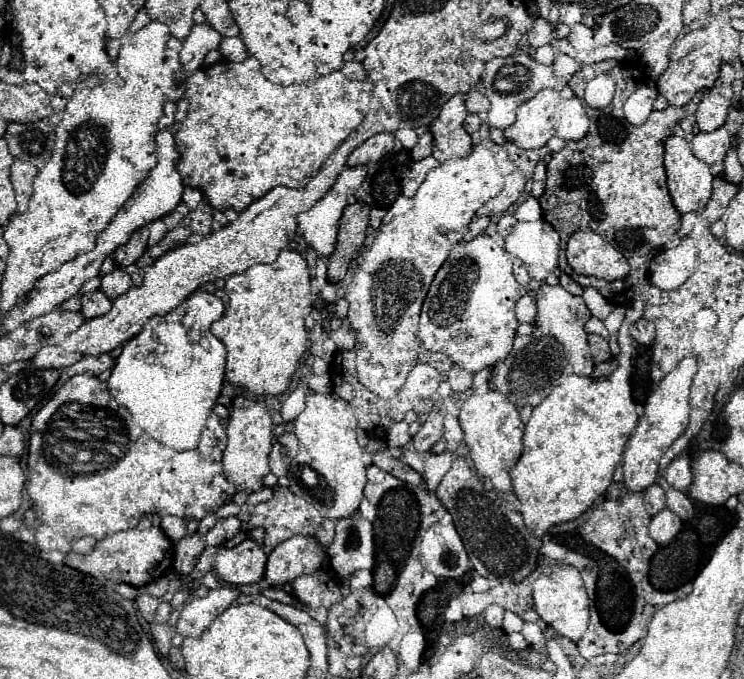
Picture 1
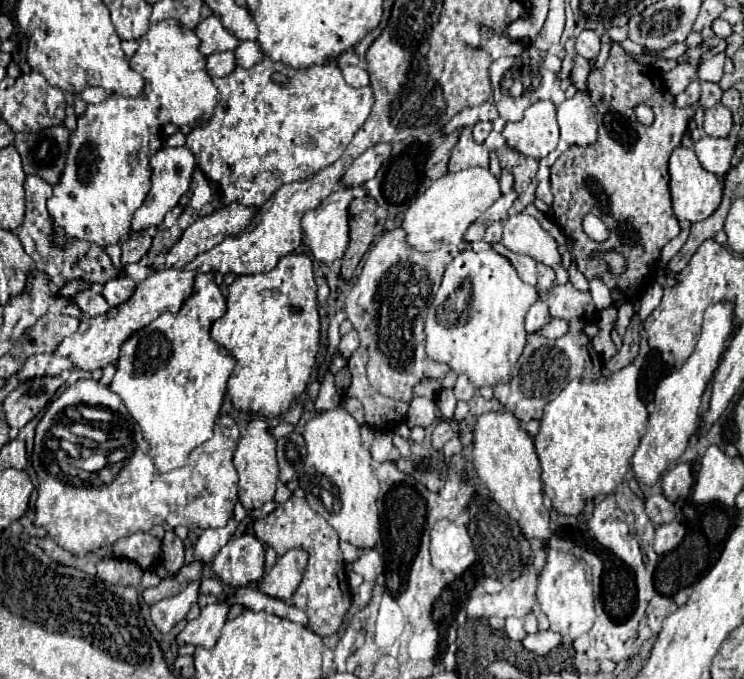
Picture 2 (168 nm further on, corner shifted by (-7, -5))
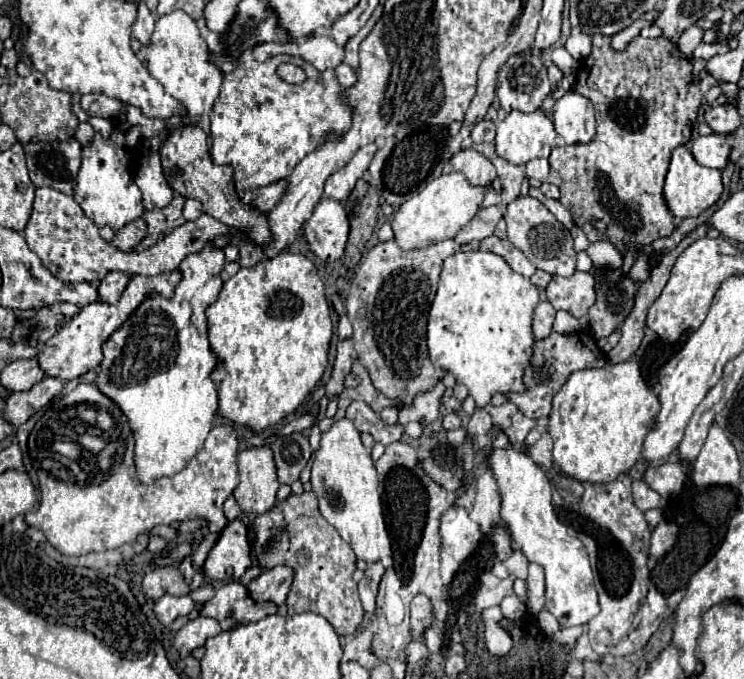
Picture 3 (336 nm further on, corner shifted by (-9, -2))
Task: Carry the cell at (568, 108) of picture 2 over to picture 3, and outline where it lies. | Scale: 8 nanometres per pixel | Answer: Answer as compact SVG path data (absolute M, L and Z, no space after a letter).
M569 90L553 106L553 124L565 144L591 142L595 138L595 108L585 96Z

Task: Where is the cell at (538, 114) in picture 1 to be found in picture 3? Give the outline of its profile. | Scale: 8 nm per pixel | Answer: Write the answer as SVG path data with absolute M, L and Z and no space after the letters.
M519 110L509 112L503 122L497 122L497 136L495 136L495 152L509 164L527 164L533 158L547 158L549 152L555 148L555 128L551 118L545 116L543 110L535 110L533 114L525 114Z

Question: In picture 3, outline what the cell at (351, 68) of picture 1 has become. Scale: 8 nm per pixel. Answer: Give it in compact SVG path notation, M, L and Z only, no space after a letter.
M339 64L339 66L335 68L335 76L337 76L337 82L339 82L341 86L351 86L351 84L355 84L355 80L357 80L355 70L353 70L351 66L347 66L347 64Z

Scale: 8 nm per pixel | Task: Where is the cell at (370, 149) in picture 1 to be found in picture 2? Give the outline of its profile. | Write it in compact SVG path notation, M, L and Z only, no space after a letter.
M377 143L375 147L367 149L363 155L359 155L351 167L343 175L343 183L347 187L359 187L365 181L373 179L377 175L377 169L391 159L392 146L389 143Z

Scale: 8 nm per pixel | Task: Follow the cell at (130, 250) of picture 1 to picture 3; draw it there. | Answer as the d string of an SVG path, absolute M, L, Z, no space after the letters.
M137 218L135 222L129 222L127 226L123 226L123 230L117 230L115 236L113 236L113 244L123 250L123 252L129 252L133 250L143 238L145 238L145 232L147 232L147 224L143 218Z

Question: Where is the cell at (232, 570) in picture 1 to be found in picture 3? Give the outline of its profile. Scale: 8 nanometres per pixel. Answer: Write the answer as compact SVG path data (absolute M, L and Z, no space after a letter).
M241 520L229 522L221 530L215 546L211 548L203 564L205 578L211 582L239 580L241 574L251 566L249 552L247 526Z

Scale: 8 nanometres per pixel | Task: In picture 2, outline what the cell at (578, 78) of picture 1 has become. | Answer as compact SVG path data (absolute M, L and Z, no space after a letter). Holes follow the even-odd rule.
M613 43L609 59L605 63L603 69L591 71L589 73L589 81L587 81L587 91L591 95L591 99L595 99L595 107L597 107L597 123L599 123L599 139L593 145L587 147L569 147L551 167L551 191L553 191L553 219L555 223L565 231L565 235L573 241L571 245L571 255L573 255L573 263L577 263L579 271L587 277L587 281L591 281L593 277L599 277L611 291L617 289L621 291L629 301L637 301L641 291L645 287L643 281L647 279L647 275L653 271L655 263L659 261L661 249L665 247L665 243L669 243L671 239L675 239L679 235L679 221L673 213L671 207L671 191L669 191L669 157L673 153L675 147L681 145L681 137L687 131L687 123L691 119L691 115L695 113L695 107L685 107L685 109L677 109L673 107L669 101L665 101L663 97L663 87L659 79L651 79L647 75L647 69L637 65L635 61L629 59L629 55L617 45ZM609 95L613 101L609 105L601 103L601 97ZM645 103L649 107L653 107L655 111L655 123L645 127L639 125L635 119L635 105ZM593 213L595 217L599 217L605 227L609 229L609 239L603 243L597 243L593 239L589 239L581 227L583 217ZM593 251L619 251L623 253L623 257L627 259L627 271L621 275L611 275L607 265L603 261L595 261L591 257Z

